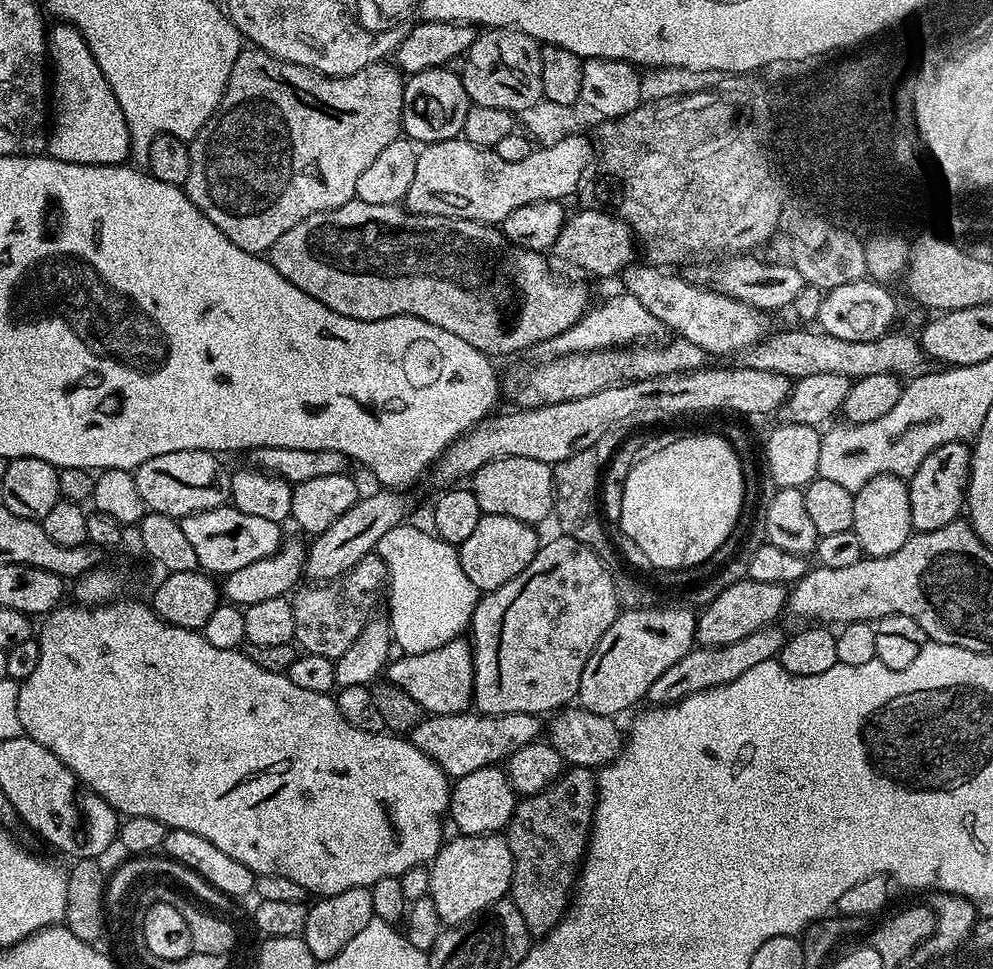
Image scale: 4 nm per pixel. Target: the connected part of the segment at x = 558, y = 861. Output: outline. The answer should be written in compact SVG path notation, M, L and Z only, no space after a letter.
M569 767L548 788L517 803L506 829L506 839L512 855L512 887L510 899L518 906L518 914L526 918L529 933L549 932L564 917L570 903L570 893L578 879L588 837L592 830L592 815L596 813L596 777L591 768Z

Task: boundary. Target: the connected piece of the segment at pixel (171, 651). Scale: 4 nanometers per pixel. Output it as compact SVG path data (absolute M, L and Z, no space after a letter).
M117 598L107 604L97 604L95 606L85 606L79 602L71 602L72 604L65 603L63 606L53 608L51 612L47 613L46 619L43 621L43 623L45 622L44 629L41 632L39 629L38 632L40 642L38 666L30 673L30 678L19 681L18 716L21 718L23 735L29 736L31 740L38 742L42 746L46 746L46 750L50 750L75 774L77 781L83 787L90 788L93 792L98 793L109 806L116 809L121 817L141 816L142 818L158 818L158 822L162 822L165 828L169 830L177 828L178 830L190 830L190 834L202 834L202 838L206 838L206 842L214 842L214 846L218 846L218 850L222 850L222 854L230 854L230 858L235 858L237 862L242 862L242 866L246 866L249 870L256 873L257 876L290 878L290 882L298 882L298 886L302 886L305 893L312 895L313 892L313 897L316 898L329 896L330 894L342 894L342 890L350 890L351 888L371 889L372 885L377 884L382 878L400 877L403 872L410 870L410 866L427 865L436 857L437 852L442 847L442 841L445 839L444 820L446 824L450 777L438 766L438 762L434 762L418 746L414 746L411 739L405 738L400 734L389 734L387 731L367 732L366 730L358 730L358 726L354 726L350 722L346 722L346 718L342 718L335 699L329 693L302 690L302 686L294 686L294 682L290 682L287 674L262 670L262 666L258 666L243 651L234 648L218 650L218 646L213 646L211 642L206 642L203 631L168 624L147 603L139 604L136 600L124 599Z

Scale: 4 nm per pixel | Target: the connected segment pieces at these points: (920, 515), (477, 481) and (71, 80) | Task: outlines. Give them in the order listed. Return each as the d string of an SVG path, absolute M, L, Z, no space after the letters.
M954 440L934 449L922 466L907 481L912 511L912 527L916 532L933 532L952 524L962 512L968 495L968 479L972 473L972 450L967 443Z
M499 456L486 462L470 478L470 487L478 498L478 506L485 516L502 514L506 518L518 518L536 526L554 512L554 489L552 487L553 465L534 458Z
M57 22L48 32L48 54L50 68L54 73L54 115L50 120L47 155L62 162L75 164L122 164L129 159L132 142L122 106L118 104L106 74L95 61L94 54L86 38L75 25L69 22Z

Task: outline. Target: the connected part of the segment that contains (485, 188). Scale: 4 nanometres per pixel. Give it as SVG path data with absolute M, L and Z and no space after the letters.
M571 134L558 141L545 143L518 162L505 162L504 159L498 158L498 154L492 148L474 145L463 138L423 145L416 154L414 178L410 181L406 207L409 212L429 212L435 216L453 216L499 225L510 214L514 214L518 206L526 206L533 200L563 201L563 196L570 195L579 186L580 179L592 160L592 150L594 154L593 141L578 135Z

